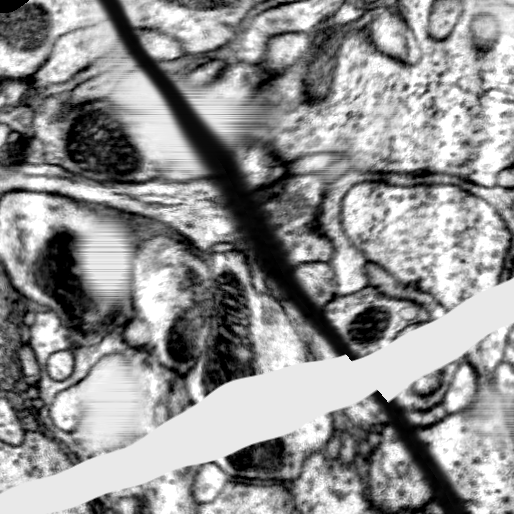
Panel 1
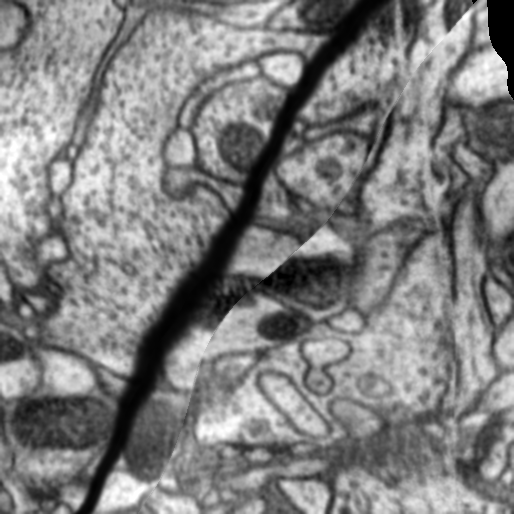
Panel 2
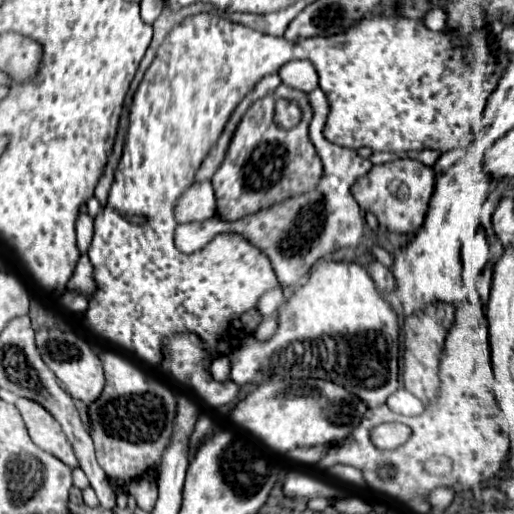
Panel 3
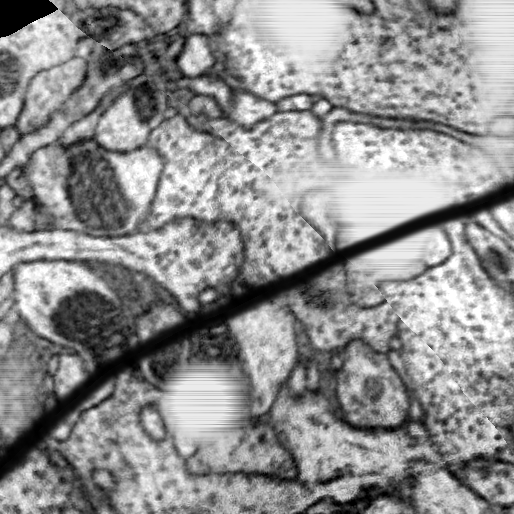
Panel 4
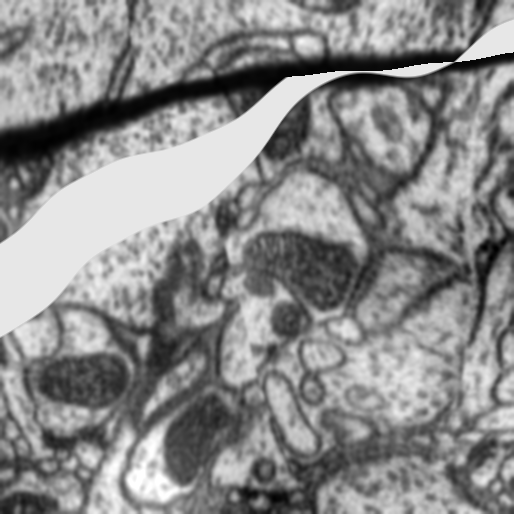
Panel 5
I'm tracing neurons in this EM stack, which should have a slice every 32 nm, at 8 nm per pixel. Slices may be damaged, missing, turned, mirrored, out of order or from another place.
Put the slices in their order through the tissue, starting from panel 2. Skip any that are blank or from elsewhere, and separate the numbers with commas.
2, 5, 3, 4, 1

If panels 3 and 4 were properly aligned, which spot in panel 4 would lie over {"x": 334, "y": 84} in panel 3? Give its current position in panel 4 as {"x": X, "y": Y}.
{"x": 434, "y": 280}

